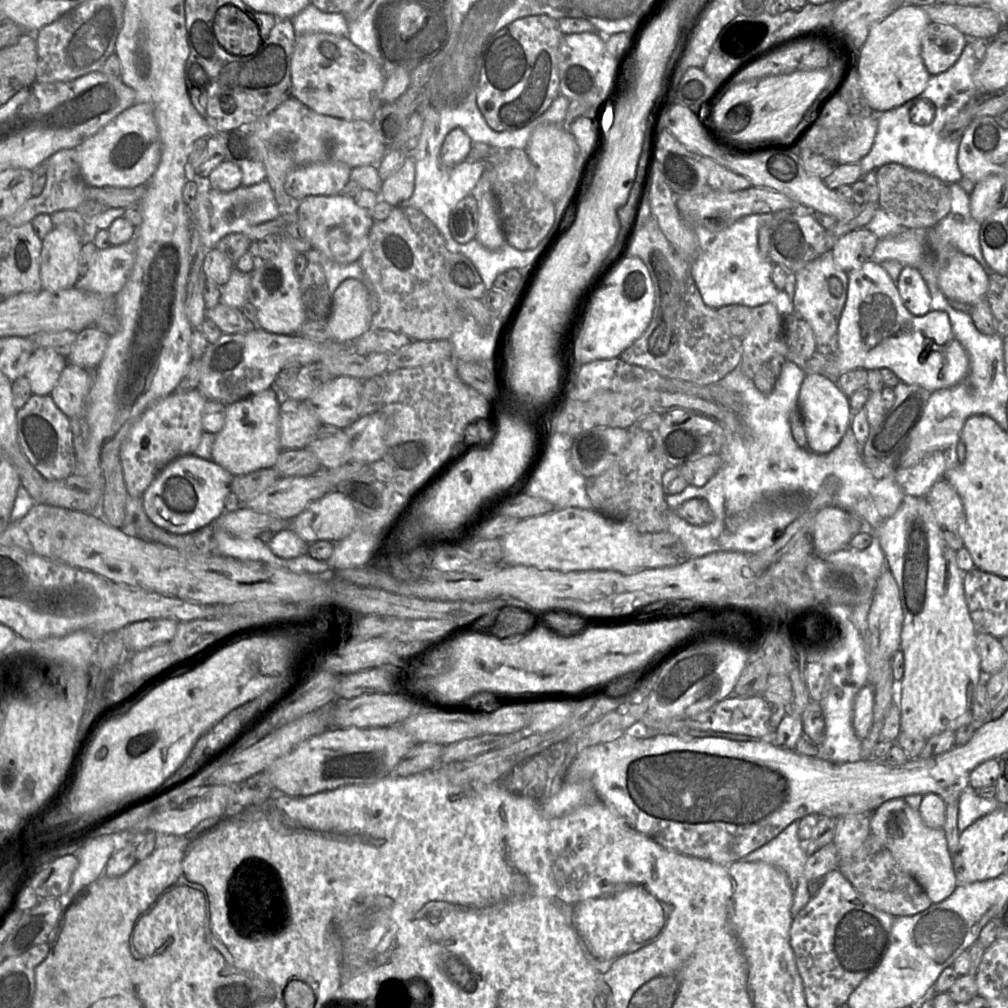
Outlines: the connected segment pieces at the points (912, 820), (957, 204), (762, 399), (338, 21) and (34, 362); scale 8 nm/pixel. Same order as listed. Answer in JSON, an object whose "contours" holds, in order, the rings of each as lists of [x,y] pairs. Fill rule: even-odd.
{"contours":[[[[903,798],[890,799],[871,813],[870,832],[891,852],[900,868],[910,874],[923,887],[932,903],[945,900],[955,891],[958,881],[944,830],[926,826],[919,812],[912,809]]],[[[960,182],[949,184],[951,212],[936,226],[935,232],[962,253],[973,257],[988,275],[993,273],[984,259],[979,241],[981,224],[974,220],[970,210],[970,195]]],[[[787,360],[783,371],[777,378],[774,390],[764,394],[757,389],[754,380],[745,375],[740,367],[735,368],[718,383],[736,393],[742,399],[742,422],[748,429],[747,436],[726,432],[726,441],[719,452],[722,466],[703,486],[687,485],[678,493],[666,495],[669,508],[667,531],[682,542],[687,558],[702,557],[713,552],[738,551],[746,554],[757,553],[771,546],[776,538],[795,519],[806,511],[818,511],[827,506],[839,506],[862,519],[869,529],[879,527],[891,517],[904,500],[895,470],[882,478],[875,478],[863,463],[862,446],[857,442],[852,430],[856,411],[851,408],[851,424],[840,443],[827,454],[816,454],[808,448],[798,446],[793,438],[790,414],[798,407],[798,398],[802,383],[807,374],[796,363]],[[690,499],[705,499],[714,513],[714,519],[707,525],[693,525],[680,518],[675,510]]],[[[311,3],[290,20],[297,36],[327,33],[348,37],[348,22],[341,13],[324,13]]],[[[41,347],[34,350],[24,375],[30,383],[32,394],[50,395],[67,364],[67,359],[53,348]]]]}

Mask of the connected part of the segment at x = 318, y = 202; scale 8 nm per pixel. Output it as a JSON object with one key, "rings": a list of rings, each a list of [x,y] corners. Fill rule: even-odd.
{"rings":[[[345,195],[307,196],[297,201],[297,225],[301,237],[313,249],[339,264],[358,261],[368,245],[374,220],[367,210],[359,207],[353,198]]]}

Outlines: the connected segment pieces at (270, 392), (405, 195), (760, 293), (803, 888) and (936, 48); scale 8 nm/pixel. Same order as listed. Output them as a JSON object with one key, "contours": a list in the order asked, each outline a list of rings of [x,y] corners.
{"contours":[[[[272,385],[256,395],[226,405],[225,423],[216,434],[212,460],[234,476],[272,468],[283,451],[280,444],[279,416],[282,399]]],[[[407,156],[401,168],[383,181],[379,197],[393,207],[399,206],[409,200],[414,186],[415,160],[412,156]]],[[[775,213],[752,214],[742,217],[734,224],[719,232],[711,232],[702,226],[692,226],[699,243],[699,254],[691,263],[691,274],[704,303],[714,309],[722,306],[739,304],[755,308],[772,303],[782,316],[794,313],[793,297],[784,290],[779,290],[772,282],[771,274],[774,264],[768,257],[763,257],[758,248],[758,232],[760,227],[770,223]]],[[[794,820],[771,841],[740,859],[773,863],[788,874],[794,894],[791,907],[792,919],[811,899],[808,891],[808,880],[804,877],[808,856],[804,850],[805,842],[802,842],[798,836],[800,820]]],[[[931,21],[921,38],[921,56],[931,76],[947,71],[960,58],[967,37],[956,27]]]]}

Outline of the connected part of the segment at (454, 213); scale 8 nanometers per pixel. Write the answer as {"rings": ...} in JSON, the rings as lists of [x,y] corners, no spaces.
{"rings":[[[470,194],[460,200],[450,212],[449,229],[453,239],[460,244],[465,244],[475,239],[477,221],[477,201]]]}

